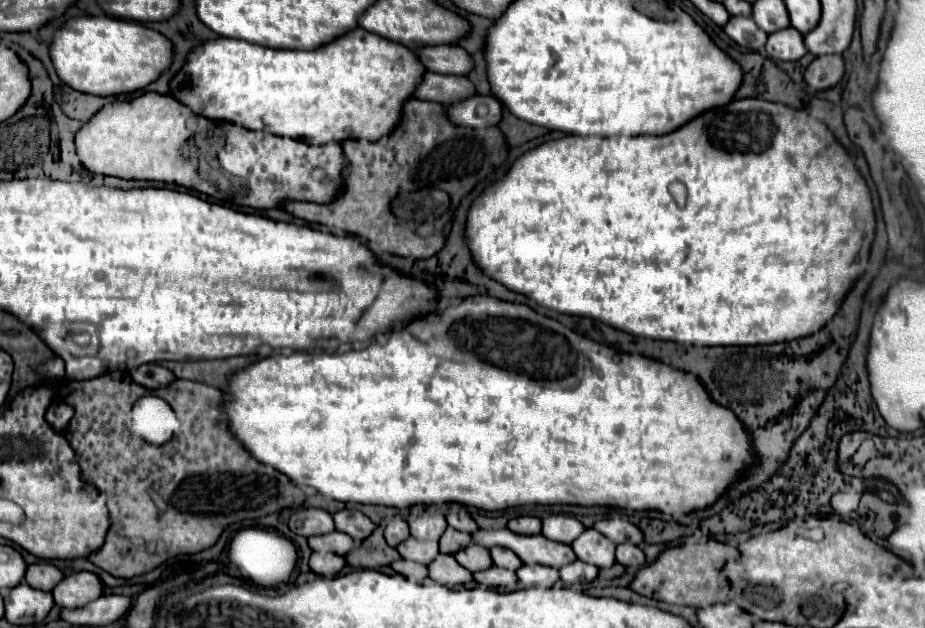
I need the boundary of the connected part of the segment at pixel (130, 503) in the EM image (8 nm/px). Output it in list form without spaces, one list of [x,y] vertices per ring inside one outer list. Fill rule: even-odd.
[[[114,371],[90,381],[66,381],[64,385],[58,387],[57,395],[60,401],[74,407],[74,417],[66,429],[66,439],[78,457],[82,481],[94,485],[100,493],[108,497],[110,529],[106,533],[106,539],[100,551],[90,553],[88,561],[92,561],[96,567],[104,569],[106,573],[114,577],[128,579],[134,575],[142,575],[158,567],[168,557],[174,557],[180,553],[204,551],[216,543],[216,539],[220,537],[226,525],[242,521],[242,519],[258,519],[258,517],[282,511],[284,507],[302,505],[304,501],[304,493],[300,491],[300,487],[296,487],[288,477],[284,477],[276,469],[270,469],[254,461],[244,451],[244,447],[232,439],[232,435],[224,427],[218,427],[218,423],[214,421],[214,415],[218,413],[222,391],[216,387],[196,383],[196,381],[176,379],[172,381],[172,385],[148,391],[142,385],[136,387],[136,383],[130,379],[128,373]],[[144,393],[162,397],[172,407],[172,411],[178,415],[180,421],[184,421],[184,415],[186,415],[184,435],[174,435],[164,445],[150,445],[142,437],[132,433],[130,409],[134,401],[142,397]],[[172,511],[178,511],[178,513],[186,511],[186,515],[172,517]]]

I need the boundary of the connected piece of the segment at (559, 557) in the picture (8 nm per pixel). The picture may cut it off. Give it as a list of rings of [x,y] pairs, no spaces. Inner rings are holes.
[[[506,527],[504,529],[492,529],[492,531],[490,529],[478,529],[476,533],[472,533],[472,541],[478,545],[484,545],[488,549],[494,545],[512,549],[522,559],[522,563],[528,563],[528,565],[540,563],[540,565],[560,569],[562,565],[576,559],[572,547],[566,543],[556,543],[556,541],[550,541],[542,535],[520,537],[518,533],[512,533]]]

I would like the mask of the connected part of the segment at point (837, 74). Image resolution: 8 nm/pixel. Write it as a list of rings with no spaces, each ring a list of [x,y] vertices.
[[[822,55],[816,57],[804,73],[804,81],[810,89],[822,91],[834,87],[844,75],[844,61],[840,55]]]

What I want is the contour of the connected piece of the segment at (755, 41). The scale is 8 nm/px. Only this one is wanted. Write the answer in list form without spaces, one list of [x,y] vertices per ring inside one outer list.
[[[730,17],[730,21],[724,27],[724,33],[740,47],[750,51],[760,51],[768,37],[760,27],[754,25],[750,17]]]

